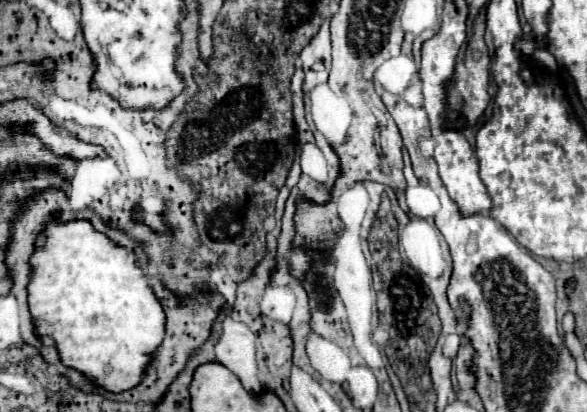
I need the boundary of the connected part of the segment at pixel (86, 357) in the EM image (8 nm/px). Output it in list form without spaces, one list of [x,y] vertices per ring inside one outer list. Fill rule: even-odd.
[[[70,221],[66,225],[48,225],[46,233],[36,241],[36,253],[32,255],[30,265],[32,277],[28,285],[28,301],[36,333],[54,339],[64,365],[82,371],[112,393],[138,385],[150,355],[162,343],[164,313],[142,277],[136,259],[122,247],[112,245],[102,233],[94,231],[88,221]]]

